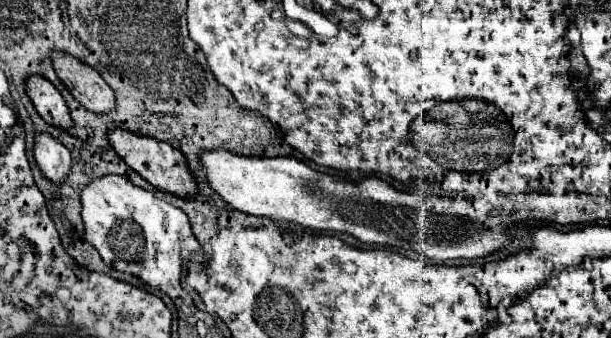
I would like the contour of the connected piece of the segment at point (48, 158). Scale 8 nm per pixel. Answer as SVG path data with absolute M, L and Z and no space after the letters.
M47 132L35 134L33 156L45 178L55 184L61 184L71 168L71 152Z

